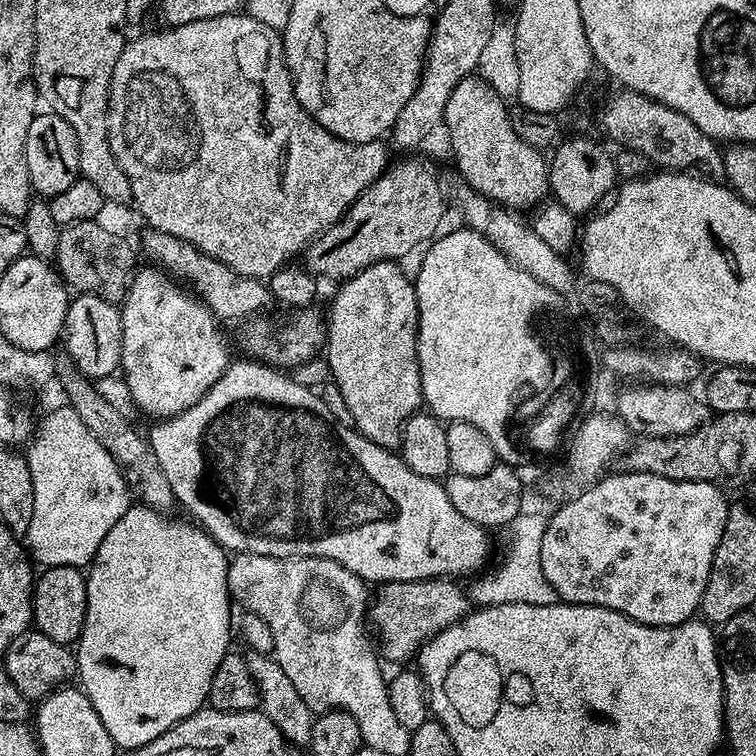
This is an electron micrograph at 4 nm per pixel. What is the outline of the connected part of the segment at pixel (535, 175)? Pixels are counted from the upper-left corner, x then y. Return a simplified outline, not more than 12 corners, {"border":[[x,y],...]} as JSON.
{"border":[[470,75],[442,124],[454,168],[505,209],[549,195],[549,161]]}

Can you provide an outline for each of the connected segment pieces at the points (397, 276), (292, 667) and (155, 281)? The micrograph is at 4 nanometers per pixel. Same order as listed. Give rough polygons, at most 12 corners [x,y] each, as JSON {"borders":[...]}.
{"borders":[[[380,260],[326,312],[351,425],[399,449],[424,404],[416,286]],[[237,552],[228,591],[270,622],[314,714],[403,753],[366,626],[369,585],[330,558]],[[159,266],[124,295],[120,368],[152,418],[228,369],[221,321]]]}

